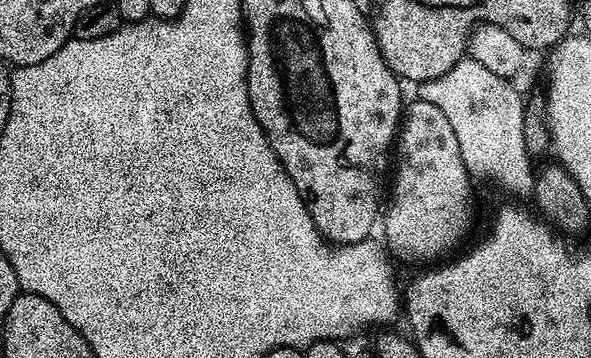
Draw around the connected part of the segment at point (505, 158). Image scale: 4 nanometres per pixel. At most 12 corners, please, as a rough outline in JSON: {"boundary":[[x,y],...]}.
{"boundary":[[470,56],[416,97],[471,174],[530,197],[524,97]]}

